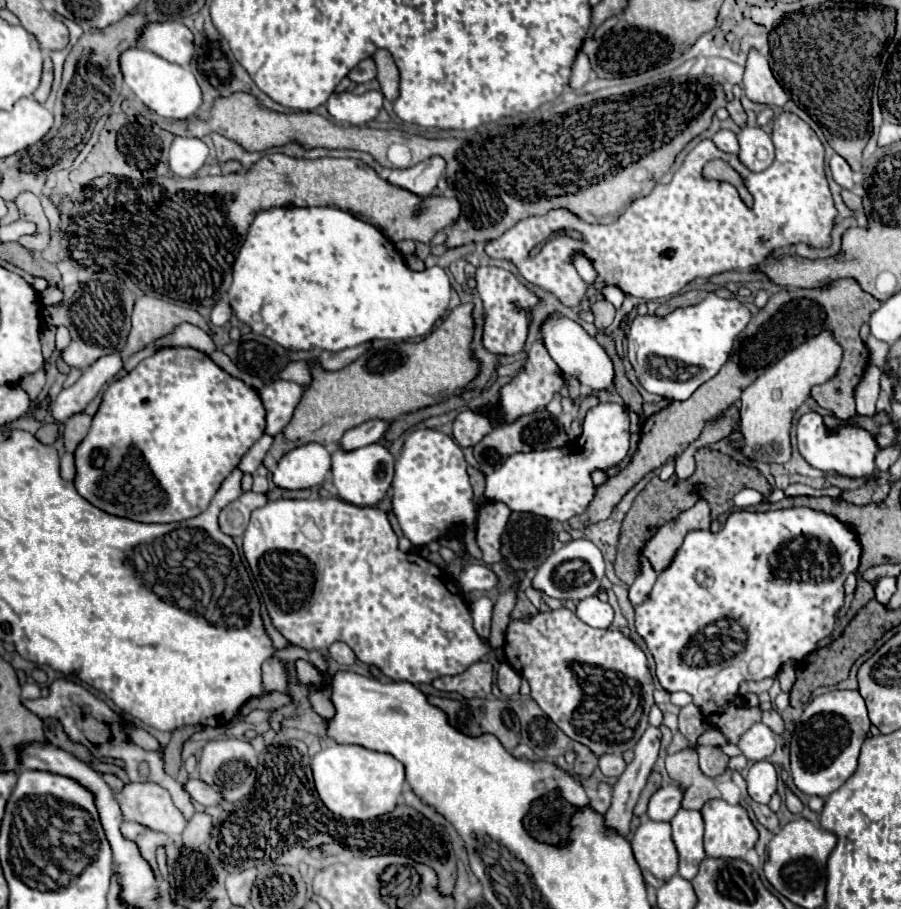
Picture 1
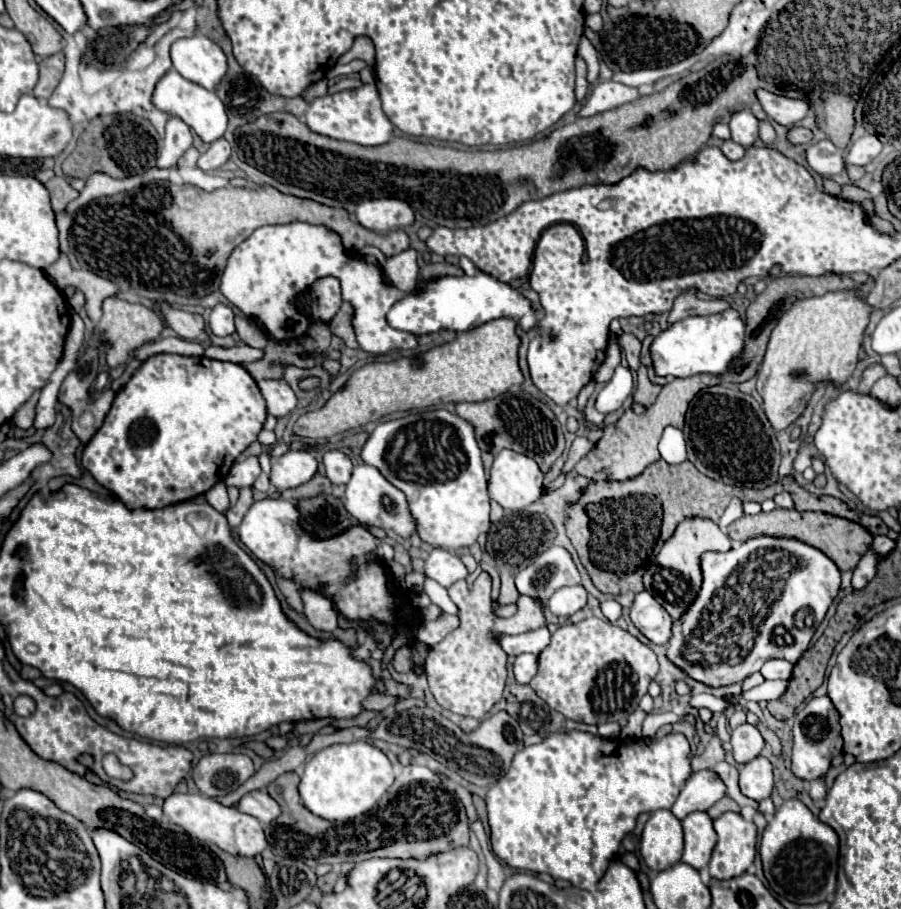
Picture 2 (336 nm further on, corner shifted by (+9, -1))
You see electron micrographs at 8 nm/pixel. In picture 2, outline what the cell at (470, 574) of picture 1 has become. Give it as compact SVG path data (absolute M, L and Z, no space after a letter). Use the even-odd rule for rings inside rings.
M443 548L431 550L425 560L425 576L439 582L445 588L449 588L451 584L455 584L459 580L465 580L467 574L469 572L467 572L465 564L459 560L459 556L455 556L453 552L447 552Z

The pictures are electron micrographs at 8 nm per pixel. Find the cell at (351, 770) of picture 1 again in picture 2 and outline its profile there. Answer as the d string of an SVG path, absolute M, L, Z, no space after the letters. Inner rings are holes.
M357 740L351 744L333 744L319 750L305 764L299 782L299 794L309 812L325 820L351 820L378 806L378 800L393 784L393 766L389 758L373 744Z

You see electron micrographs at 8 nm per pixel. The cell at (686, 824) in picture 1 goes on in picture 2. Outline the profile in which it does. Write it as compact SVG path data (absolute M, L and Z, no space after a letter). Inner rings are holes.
M695 812L683 818L685 832L685 852L683 862L701 870L709 864L711 852L717 842L717 834L713 830L713 820L707 812Z

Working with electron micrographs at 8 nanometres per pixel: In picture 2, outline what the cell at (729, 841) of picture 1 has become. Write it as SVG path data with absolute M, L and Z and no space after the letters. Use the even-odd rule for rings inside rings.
M723 814L715 820L719 836L709 862L709 874L717 880L729 880L743 874L755 860L757 826L741 814Z

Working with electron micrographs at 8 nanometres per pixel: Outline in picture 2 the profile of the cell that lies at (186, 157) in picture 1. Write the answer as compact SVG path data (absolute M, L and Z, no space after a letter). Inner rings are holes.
M171 116L165 128L165 140L163 140L163 150L161 156L157 158L157 168L173 168L177 158L193 144L191 128L179 118Z

